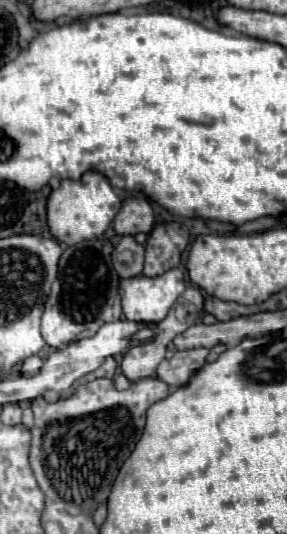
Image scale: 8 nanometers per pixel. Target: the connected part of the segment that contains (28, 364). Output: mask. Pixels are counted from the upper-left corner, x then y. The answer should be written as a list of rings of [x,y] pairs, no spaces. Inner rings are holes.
[[[32,355],[30,359],[26,359],[22,363],[22,375],[24,377],[34,377],[40,371],[40,367],[42,367],[42,359],[36,357],[36,355]]]

